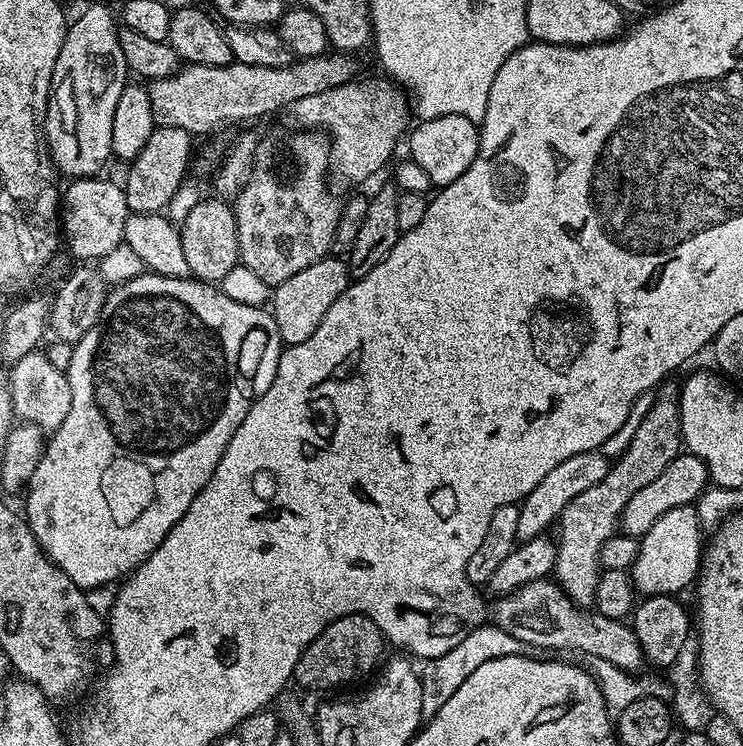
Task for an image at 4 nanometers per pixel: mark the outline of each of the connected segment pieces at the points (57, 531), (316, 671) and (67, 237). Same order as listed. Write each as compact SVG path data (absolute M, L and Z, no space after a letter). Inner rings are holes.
M141 274L124 284L115 285L109 291L100 323L95 324L74 346L74 358L70 360L66 373L70 382L70 414L66 414L66 422L62 422L62 426L58 426L47 437L44 453L34 470L32 480L27 484L26 527L36 536L52 563L61 568L79 588L103 589L108 584L115 585L135 572L151 552L158 550L166 534L170 534L170 530L183 518L186 510L190 510L190 502L194 502L206 482L210 482L214 466L218 466L234 430L242 426L242 418L246 418L252 403L266 394L266 390L270 390L270 382L274 382L282 351L278 322L274 322L267 307L255 308L252 304L243 304L218 289L216 284L205 284L202 280L188 276Z
M348 615L336 619L308 644L295 666L293 679L304 688L340 686L362 672L368 671L379 658L386 641L377 624L368 616Z
M102 176L81 177L73 179L61 195L61 231L65 245L82 262L96 262L109 254L124 241L124 226L130 215L123 187L116 181L102 179Z

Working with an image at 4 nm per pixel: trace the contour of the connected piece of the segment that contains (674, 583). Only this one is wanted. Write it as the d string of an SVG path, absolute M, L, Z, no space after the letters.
M693 505L669 510L662 514L646 534L639 537L640 549L630 569L637 593L644 596L676 596L691 585L700 573L706 547L705 537L700 537L702 525Z

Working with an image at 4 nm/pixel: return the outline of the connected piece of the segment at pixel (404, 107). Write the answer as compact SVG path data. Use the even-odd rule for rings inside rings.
M353 78L347 84L327 88L322 94L310 94L310 98L292 104L290 115L300 123L297 125L301 129L326 133L330 141L330 180L333 185L356 184L374 175L391 158L400 135L402 140L409 131L409 97L391 79L383 79Z

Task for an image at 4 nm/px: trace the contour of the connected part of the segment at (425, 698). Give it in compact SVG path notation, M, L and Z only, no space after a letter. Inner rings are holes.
M485 622L479 628L468 629L466 638L462 638L462 642L454 646L454 650L446 650L446 654L427 661L423 665L424 668L419 673L422 690L422 716L431 718L434 714L438 714L438 710L446 706L446 701L452 697L454 690L458 690L458 686L462 686L462 682L466 682L466 678L470 678L470 674L474 674L474 670L482 666L482 662L494 662L494 658L518 656L525 651L525 648L525 644L518 642L514 634L506 634L506 630L499 628L495 622Z

